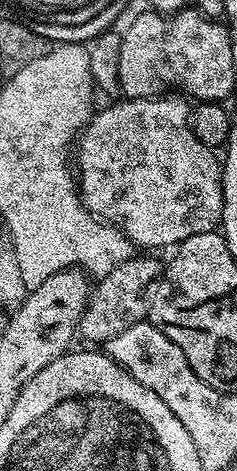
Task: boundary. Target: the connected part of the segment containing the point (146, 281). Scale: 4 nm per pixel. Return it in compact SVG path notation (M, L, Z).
M137 254L133 259L115 266L105 276L96 281L92 289L89 304L81 316L79 325L80 339L94 340L94 345L104 345L105 341L123 334L127 326L135 326L147 316L147 297L151 289L163 275L163 264L153 254Z

